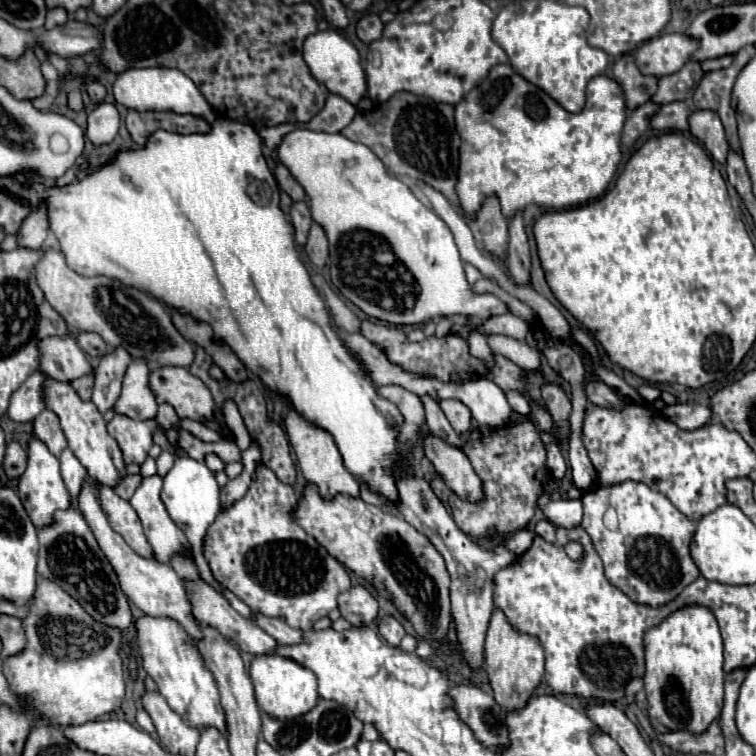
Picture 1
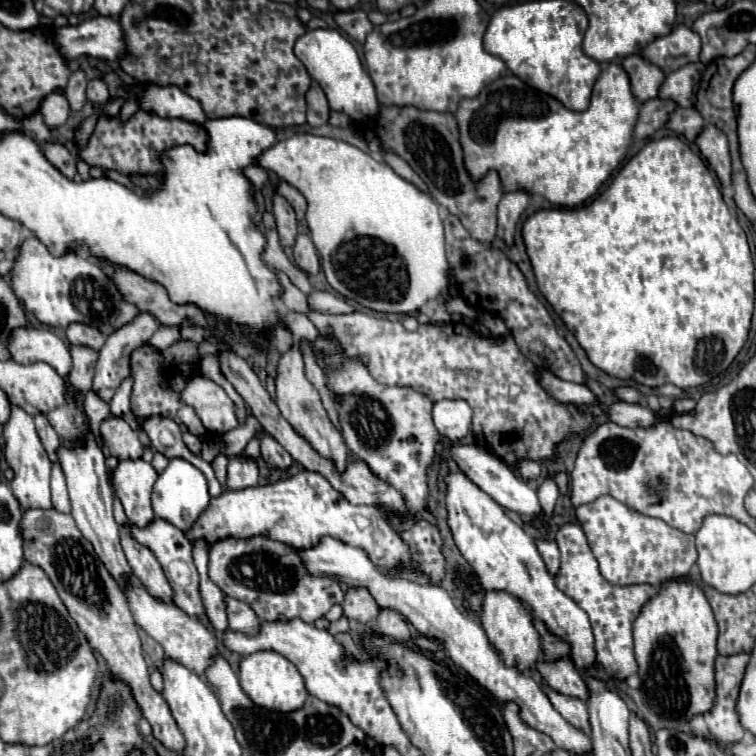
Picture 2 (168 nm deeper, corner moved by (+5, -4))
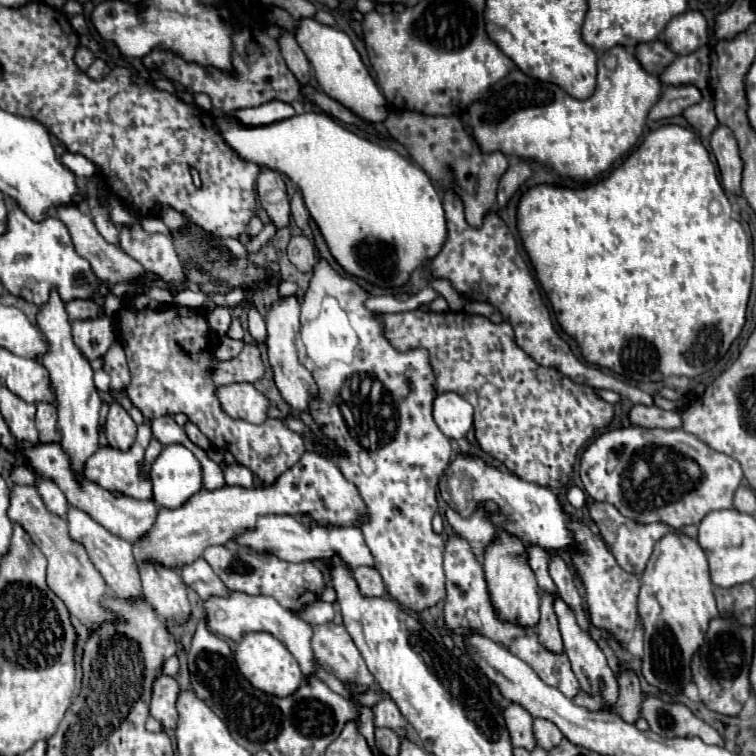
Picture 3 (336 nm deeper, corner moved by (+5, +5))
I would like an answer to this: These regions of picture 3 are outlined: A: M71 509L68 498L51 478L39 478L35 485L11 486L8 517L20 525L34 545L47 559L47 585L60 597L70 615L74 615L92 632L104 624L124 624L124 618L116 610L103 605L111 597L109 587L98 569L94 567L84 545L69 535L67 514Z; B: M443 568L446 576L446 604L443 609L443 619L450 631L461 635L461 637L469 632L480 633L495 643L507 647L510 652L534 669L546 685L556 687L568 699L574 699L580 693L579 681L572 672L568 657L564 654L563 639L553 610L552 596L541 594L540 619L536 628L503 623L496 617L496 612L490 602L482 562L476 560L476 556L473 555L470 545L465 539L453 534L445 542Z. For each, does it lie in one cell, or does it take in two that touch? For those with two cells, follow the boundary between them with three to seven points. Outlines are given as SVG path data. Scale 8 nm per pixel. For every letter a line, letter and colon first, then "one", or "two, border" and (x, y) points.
A: two, border (35, 485), (35, 489), (45, 506), (60, 516), (66, 516)
B: two, border (536, 628), (537, 639), (546, 648), (563, 654)

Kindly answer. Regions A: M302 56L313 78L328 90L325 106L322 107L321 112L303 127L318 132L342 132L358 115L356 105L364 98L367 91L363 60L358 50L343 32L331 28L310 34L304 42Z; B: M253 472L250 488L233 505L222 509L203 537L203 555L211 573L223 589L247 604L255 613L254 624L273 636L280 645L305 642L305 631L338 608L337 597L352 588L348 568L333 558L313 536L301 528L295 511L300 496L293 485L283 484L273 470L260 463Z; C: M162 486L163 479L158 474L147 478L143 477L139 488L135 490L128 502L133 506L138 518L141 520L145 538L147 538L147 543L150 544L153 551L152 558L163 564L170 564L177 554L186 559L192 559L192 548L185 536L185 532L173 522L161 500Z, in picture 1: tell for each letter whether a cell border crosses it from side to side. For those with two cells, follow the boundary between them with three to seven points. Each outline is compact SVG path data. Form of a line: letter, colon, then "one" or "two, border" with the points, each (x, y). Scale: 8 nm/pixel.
A: two, border (328, 93), (340, 95), (355, 105)
B: two, border (256, 613), (279, 617), (293, 627), (304, 631)
C: one

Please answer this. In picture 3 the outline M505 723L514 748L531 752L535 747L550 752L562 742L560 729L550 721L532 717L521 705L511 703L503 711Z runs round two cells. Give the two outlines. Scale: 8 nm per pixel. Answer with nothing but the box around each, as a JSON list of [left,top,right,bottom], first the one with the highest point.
[[503,703,537,752],[534,718,564,752]]

